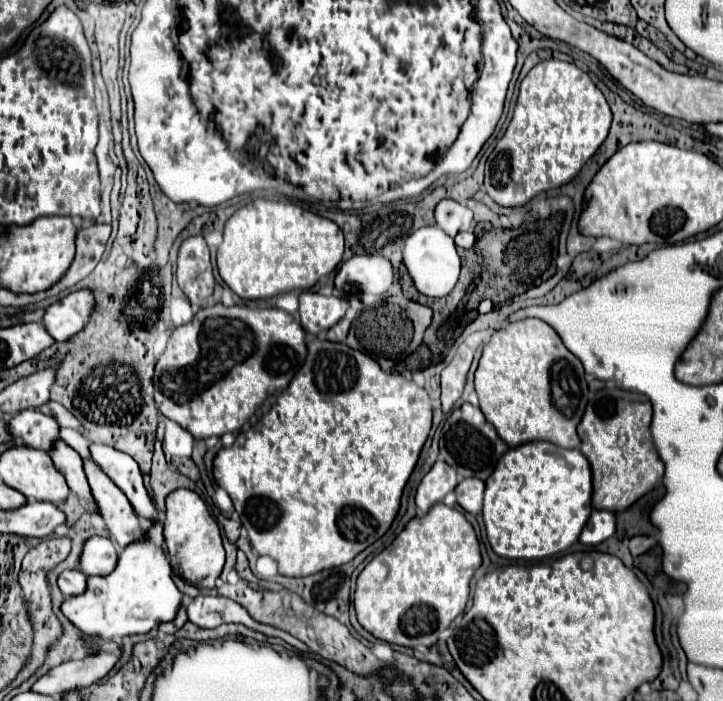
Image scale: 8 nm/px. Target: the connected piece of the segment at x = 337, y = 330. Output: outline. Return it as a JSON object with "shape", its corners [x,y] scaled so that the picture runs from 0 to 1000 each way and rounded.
{"shape":[[[474,454],[467,464],[462,464],[459,469],[454,469],[451,484],[454,484],[454,486],[479,486],[484,465],[485,458]]]}

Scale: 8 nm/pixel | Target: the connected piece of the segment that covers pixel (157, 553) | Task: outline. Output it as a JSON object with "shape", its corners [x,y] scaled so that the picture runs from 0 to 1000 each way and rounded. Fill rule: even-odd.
{"shape":[[[213,743],[205,749],[207,752],[202,755],[196,772],[180,775],[163,792],[163,806],[158,809],[158,817],[147,823],[122,823],[119,843],[113,849],[102,849],[86,857],[86,877],[113,903],[136,906],[149,914],[163,914],[174,906],[205,903],[221,889],[241,883],[252,857],[252,846],[238,829],[235,797],[227,786],[224,746]]]}

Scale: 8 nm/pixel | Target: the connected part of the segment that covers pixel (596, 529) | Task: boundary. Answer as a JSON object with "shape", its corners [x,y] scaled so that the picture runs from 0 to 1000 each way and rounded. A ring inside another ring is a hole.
{"shape":[[[822,726],[805,763],[802,763],[802,775],[808,777],[827,777],[833,772],[838,772],[841,766],[846,766],[852,757],[849,749],[849,732],[846,729],[830,729]]]}

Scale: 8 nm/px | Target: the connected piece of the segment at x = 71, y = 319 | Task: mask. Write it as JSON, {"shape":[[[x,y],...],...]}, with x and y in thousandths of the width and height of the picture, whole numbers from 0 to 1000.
{"shape":[[[111,412],[64,441],[61,464],[77,486],[94,486],[119,466],[130,444],[130,415]]]}

